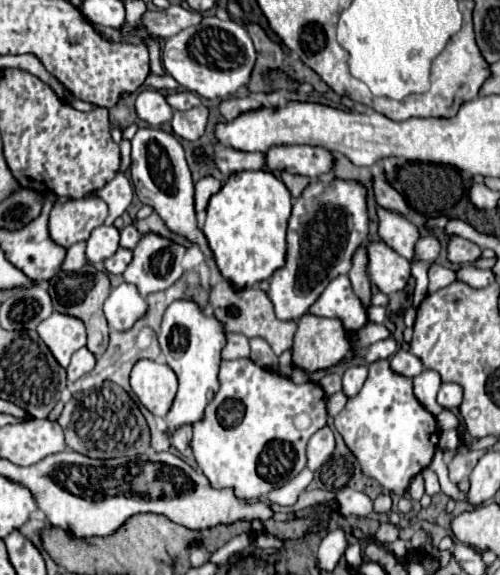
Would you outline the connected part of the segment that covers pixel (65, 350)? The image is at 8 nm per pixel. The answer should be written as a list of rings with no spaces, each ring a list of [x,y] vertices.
[[[57,311],[39,323],[37,333],[45,341],[45,345],[49,347],[49,351],[53,353],[53,357],[61,367],[67,367],[71,355],[77,349],[85,347],[87,343],[85,325],[79,319],[61,315]]]

